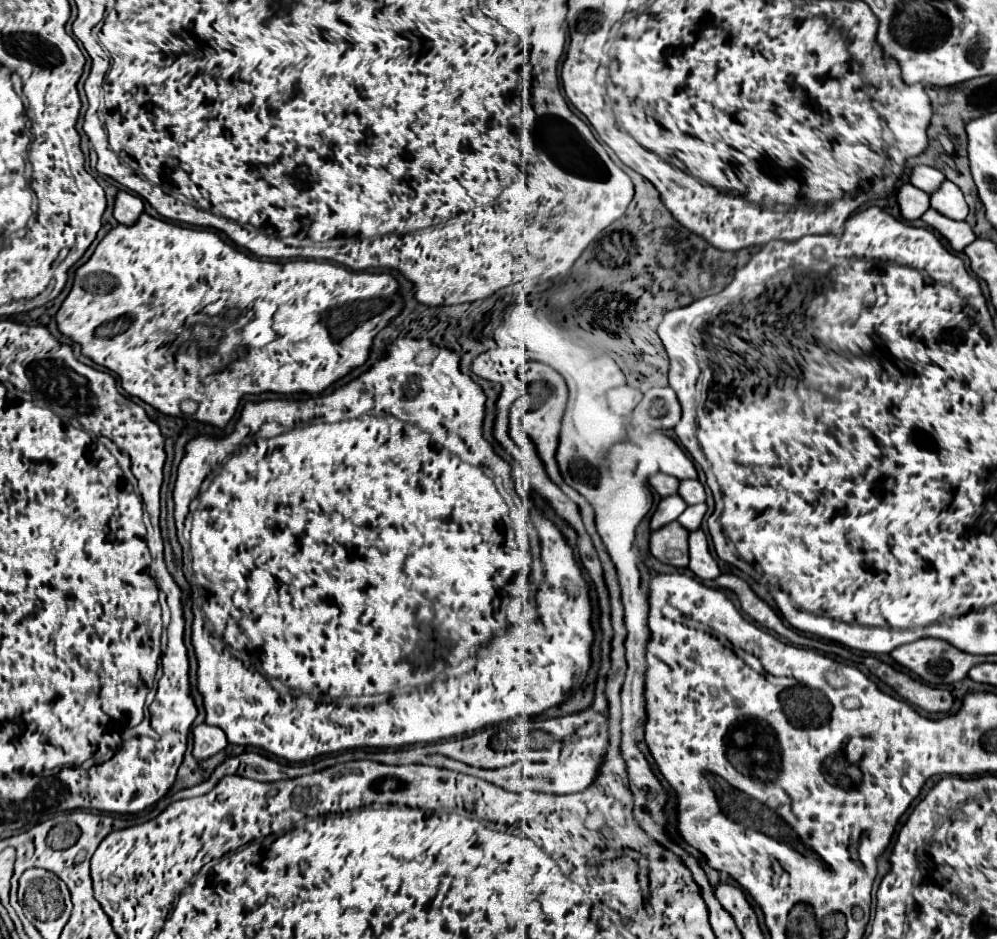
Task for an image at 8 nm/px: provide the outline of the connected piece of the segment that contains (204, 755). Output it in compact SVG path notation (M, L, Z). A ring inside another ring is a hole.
M201 723L193 729L195 741L193 741L193 755L197 759L209 759L215 753L223 751L227 747L227 735L219 727L211 727L207 723Z

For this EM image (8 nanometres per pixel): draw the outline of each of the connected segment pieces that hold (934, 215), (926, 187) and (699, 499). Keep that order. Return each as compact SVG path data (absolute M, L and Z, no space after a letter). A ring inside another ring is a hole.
M927 209L921 219L929 227L939 231L955 251L963 251L971 241L975 241L975 233L967 225L967 221L953 221L935 209Z
M917 165L913 171L911 171L911 177L909 177L909 183L915 185L917 189L925 191L925 193L933 193L941 181L945 179L945 175L933 167L927 167L927 165Z
M697 479L681 481L681 485L679 485L679 495L685 499L687 505L705 503L705 487L703 487Z

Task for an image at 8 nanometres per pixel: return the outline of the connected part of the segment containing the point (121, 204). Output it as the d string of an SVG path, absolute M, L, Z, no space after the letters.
M119 191L115 197L115 219L123 225L133 225L135 219L139 219L139 215L143 213L143 201L129 193L129 191Z

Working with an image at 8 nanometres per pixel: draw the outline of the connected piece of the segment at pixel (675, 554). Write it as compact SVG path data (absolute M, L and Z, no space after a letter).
M673 521L671 525L665 525L663 529L651 533L651 541L649 541L651 555L657 557L661 563L673 567L687 567L689 565L687 537L689 531L683 529L677 521Z

